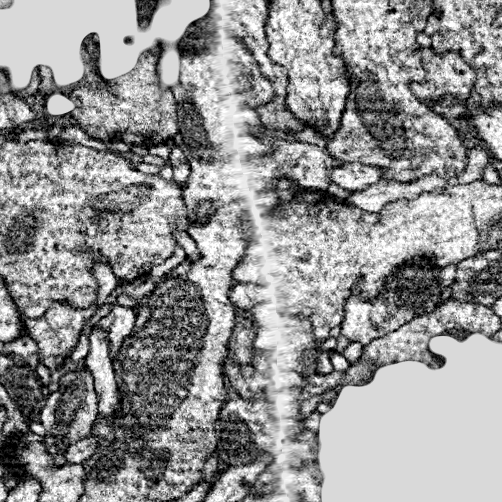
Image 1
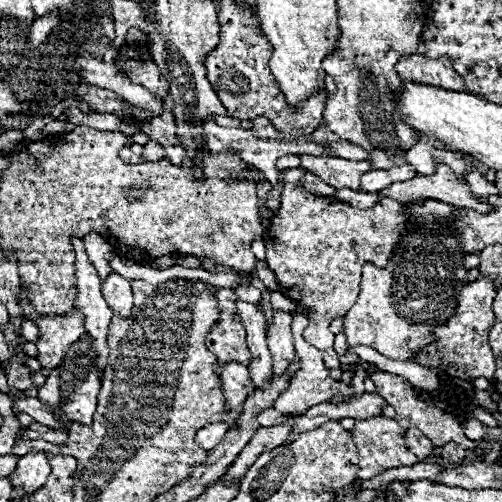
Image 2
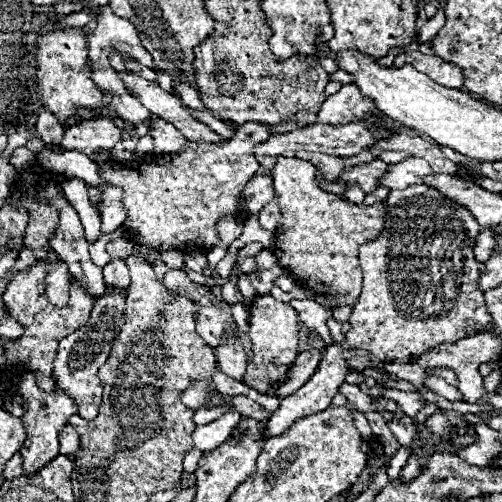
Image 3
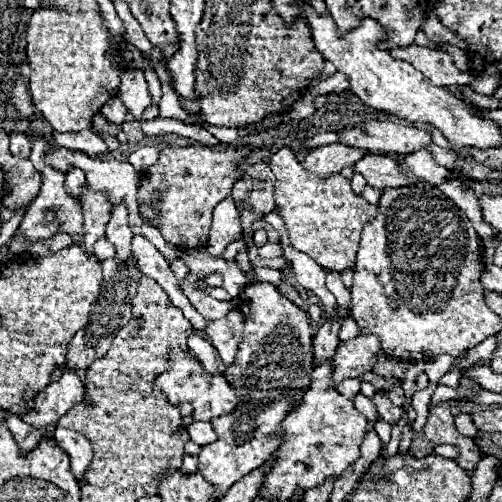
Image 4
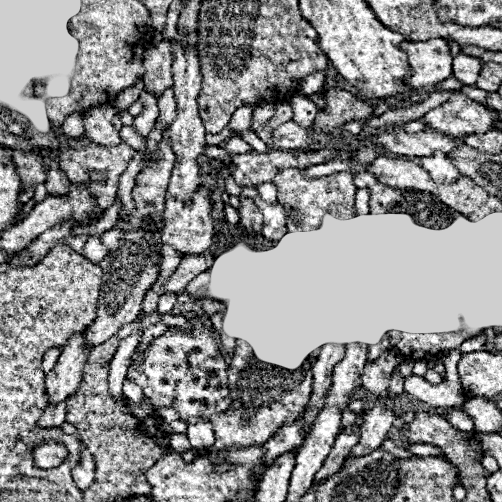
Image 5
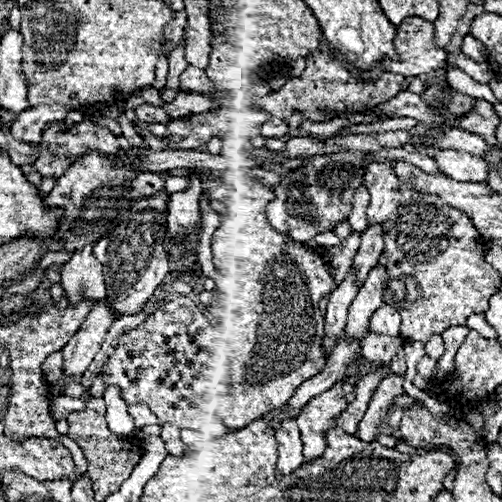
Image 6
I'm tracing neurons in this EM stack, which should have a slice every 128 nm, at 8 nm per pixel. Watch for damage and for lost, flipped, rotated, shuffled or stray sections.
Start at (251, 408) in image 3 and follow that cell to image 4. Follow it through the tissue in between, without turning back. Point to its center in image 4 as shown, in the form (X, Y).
(201, 395)

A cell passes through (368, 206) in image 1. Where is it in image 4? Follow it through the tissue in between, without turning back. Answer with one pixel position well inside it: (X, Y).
(499, 211)

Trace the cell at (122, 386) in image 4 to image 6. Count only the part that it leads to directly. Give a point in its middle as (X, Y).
(108, 463)

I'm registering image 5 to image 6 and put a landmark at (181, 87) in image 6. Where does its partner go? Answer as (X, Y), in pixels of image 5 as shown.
(182, 80)

